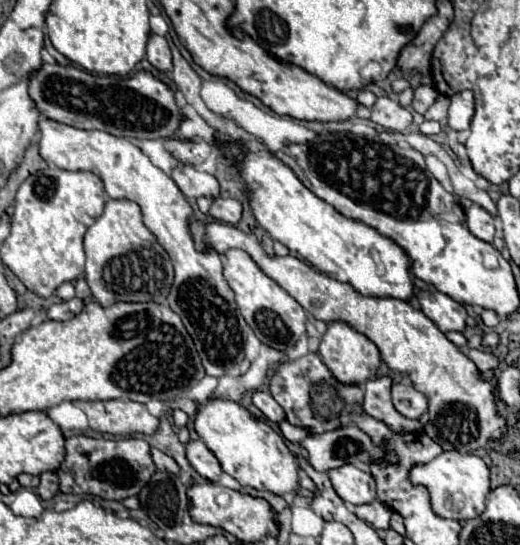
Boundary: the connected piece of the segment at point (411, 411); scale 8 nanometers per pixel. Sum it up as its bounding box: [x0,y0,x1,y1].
[391,382,427,418]

